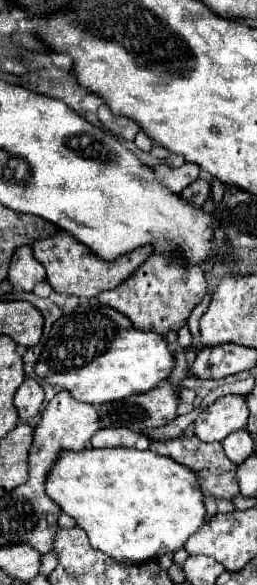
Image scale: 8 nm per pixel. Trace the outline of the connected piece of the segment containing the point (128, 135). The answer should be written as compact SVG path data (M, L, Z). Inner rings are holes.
M100 105L98 107L98 117L116 137L120 137L124 141L134 141L136 133L140 131L140 125L134 119L122 117L122 115L114 115L108 105Z

